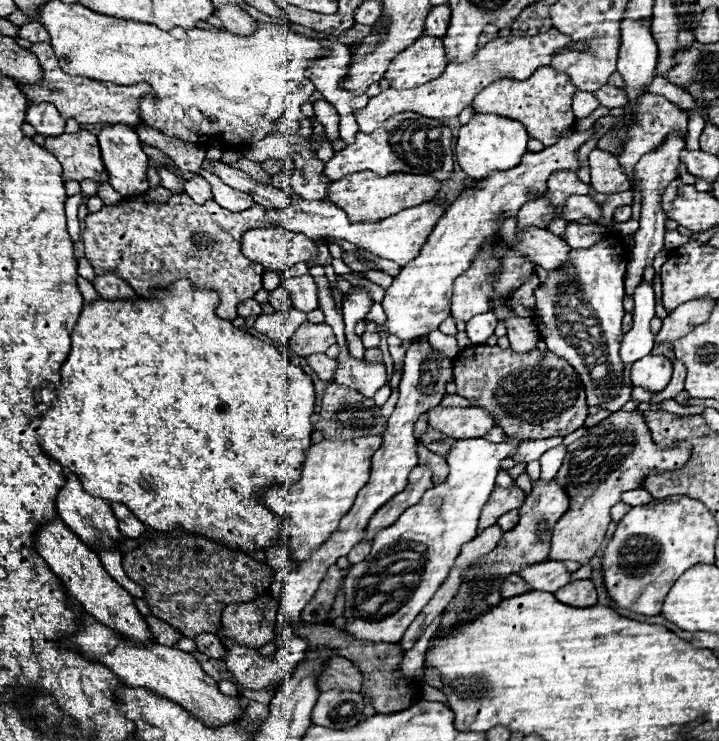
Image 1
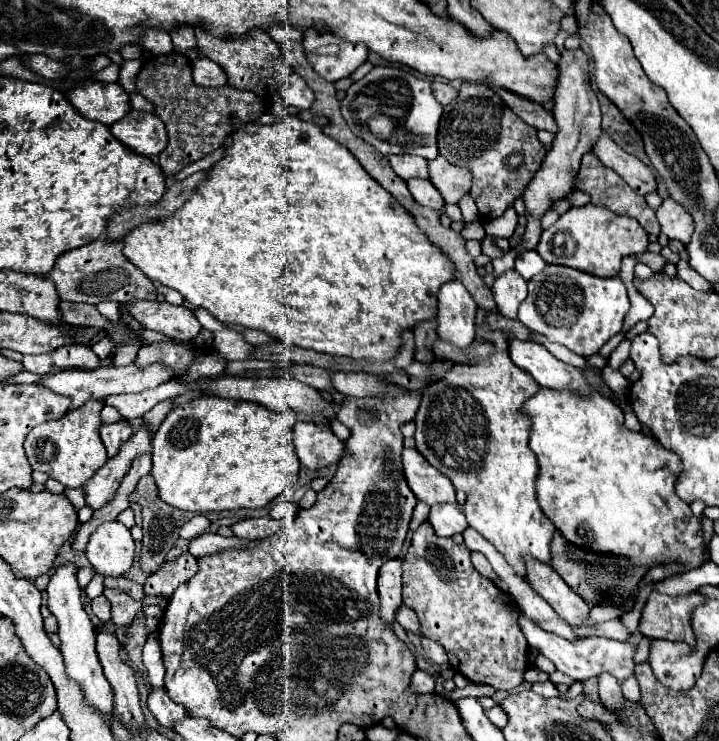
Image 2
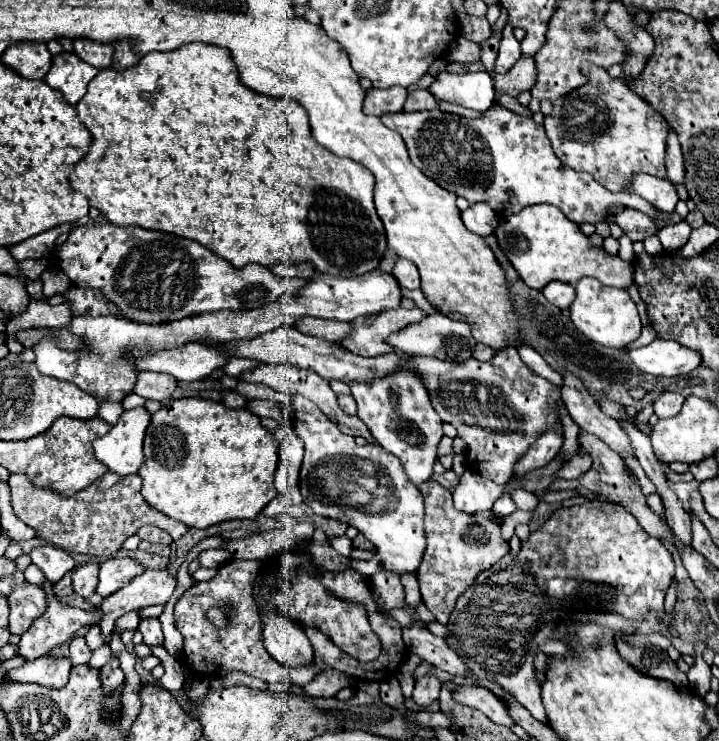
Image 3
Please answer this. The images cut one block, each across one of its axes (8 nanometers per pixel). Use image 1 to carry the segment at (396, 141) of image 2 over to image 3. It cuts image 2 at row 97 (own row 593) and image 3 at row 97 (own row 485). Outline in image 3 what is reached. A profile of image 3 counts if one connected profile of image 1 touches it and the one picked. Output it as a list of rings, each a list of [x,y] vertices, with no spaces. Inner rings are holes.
[[[440,72],[436,82],[430,86],[430,92],[434,98],[472,108],[476,112],[486,112],[494,104],[494,82],[486,72]]]

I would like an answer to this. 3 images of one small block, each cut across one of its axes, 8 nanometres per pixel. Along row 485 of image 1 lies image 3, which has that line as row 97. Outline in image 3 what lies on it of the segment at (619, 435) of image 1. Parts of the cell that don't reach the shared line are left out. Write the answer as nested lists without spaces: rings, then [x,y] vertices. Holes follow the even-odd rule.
[[[582,64],[588,84],[572,90],[554,102],[554,110],[544,118],[546,134],[554,154],[570,168],[590,172],[610,192],[620,192],[636,172],[664,178],[668,122],[644,98],[634,94],[622,78],[612,78],[604,68]]]

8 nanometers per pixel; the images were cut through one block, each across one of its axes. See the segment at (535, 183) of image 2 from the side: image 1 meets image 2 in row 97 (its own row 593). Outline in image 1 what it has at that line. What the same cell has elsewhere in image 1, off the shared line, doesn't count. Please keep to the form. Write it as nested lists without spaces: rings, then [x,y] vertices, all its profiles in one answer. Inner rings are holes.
[[[590,580],[570,582],[556,592],[556,598],[568,606],[594,606],[596,604],[596,588]]]

